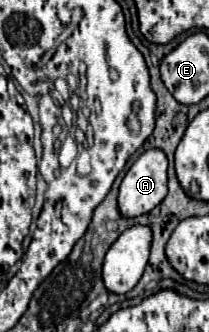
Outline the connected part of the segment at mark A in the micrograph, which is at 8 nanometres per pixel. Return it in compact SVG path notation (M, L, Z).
M145 150L127 170L119 188L119 210L127 218L149 214L167 196L167 166L163 150Z

